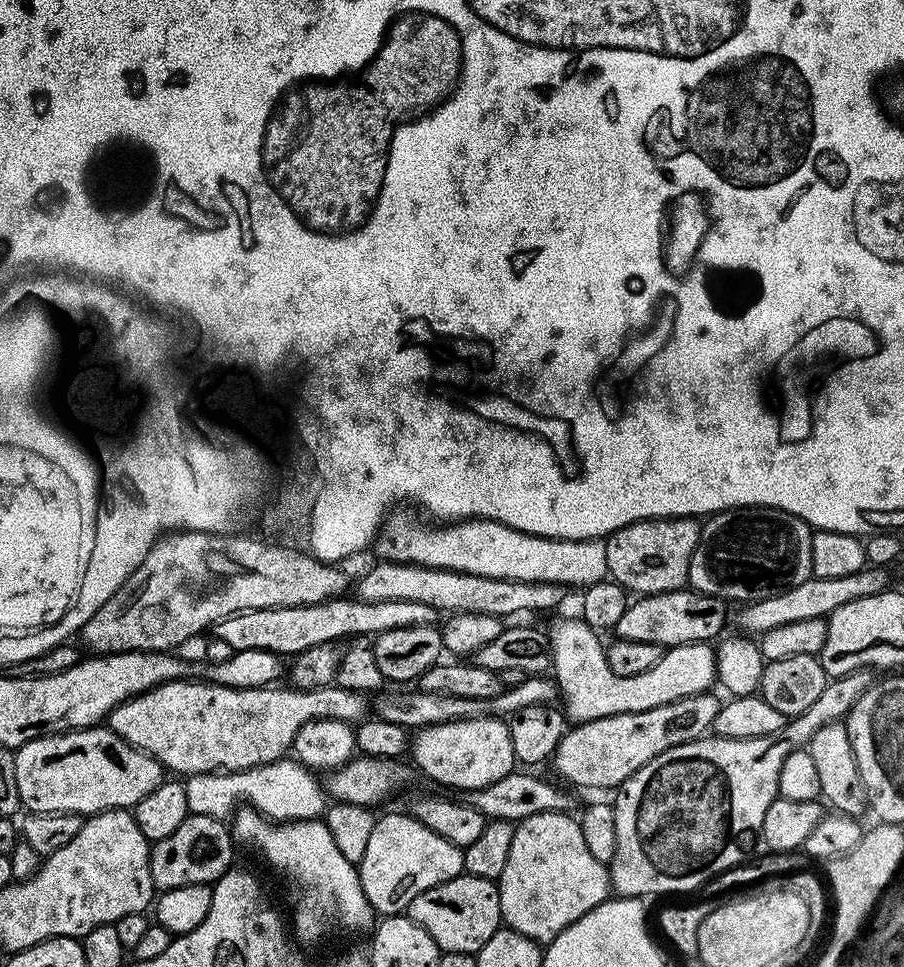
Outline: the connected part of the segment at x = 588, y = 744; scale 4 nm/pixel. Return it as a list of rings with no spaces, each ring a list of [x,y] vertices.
[[[712,694],[682,698],[654,710],[627,712],[573,725],[556,748],[552,766],[566,780],[586,788],[618,788],[666,749],[701,739],[711,727],[721,701]]]

